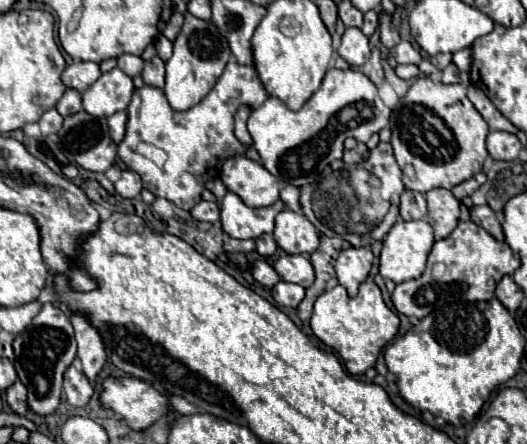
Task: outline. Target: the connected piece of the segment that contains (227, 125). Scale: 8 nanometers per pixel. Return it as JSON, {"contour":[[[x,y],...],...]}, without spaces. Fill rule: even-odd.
{"contour":[[[231,60],[225,66],[213,90],[197,106],[189,108],[189,114],[177,114],[177,110],[169,106],[163,90],[153,86],[143,86],[135,90],[133,100],[143,100],[143,104],[135,104],[135,106],[129,104],[127,108],[129,122],[127,122],[127,134],[117,150],[119,158],[125,162],[127,168],[131,168],[141,176],[143,186],[149,192],[167,198],[169,202],[177,204],[183,210],[189,210],[201,200],[201,192],[205,188],[209,174],[219,174],[229,154],[243,156],[247,150],[233,134],[233,116],[237,108],[241,104],[251,106],[251,102],[265,102],[267,92],[261,80],[257,78],[253,66],[241,66],[235,60]],[[145,100],[149,100],[149,106],[145,106]],[[139,142],[149,142],[165,150],[169,156],[165,168],[157,168],[153,162],[137,154],[135,146]],[[191,158],[193,158],[193,168],[191,168]]]}

